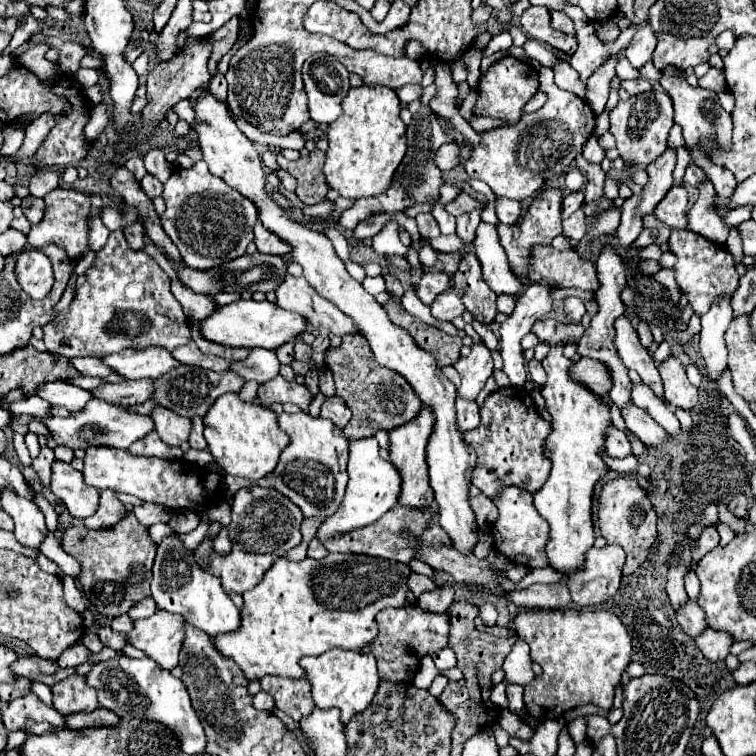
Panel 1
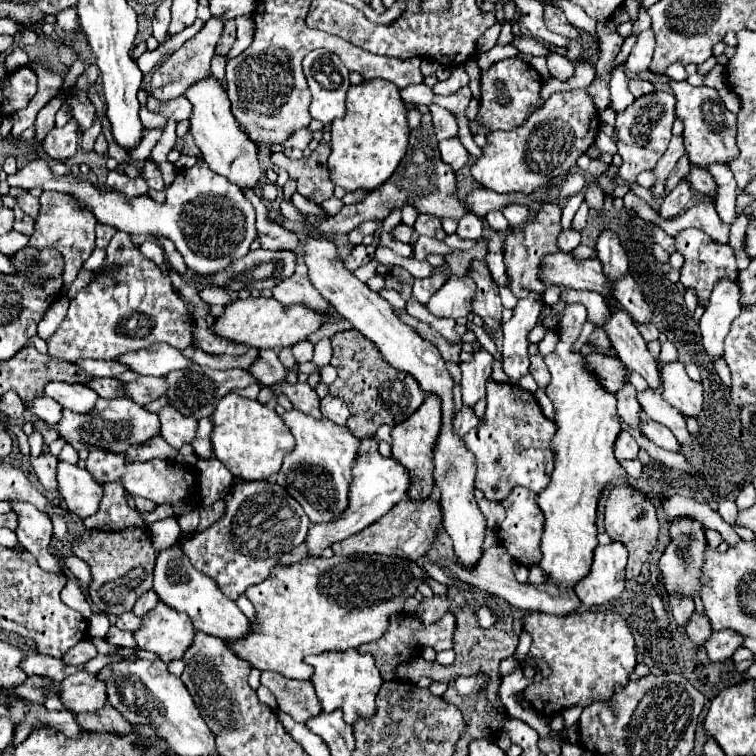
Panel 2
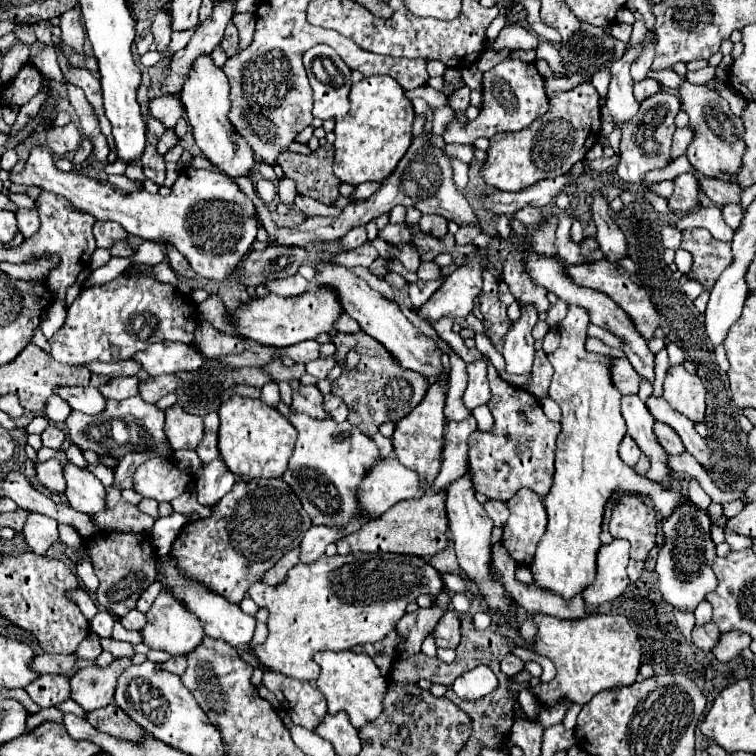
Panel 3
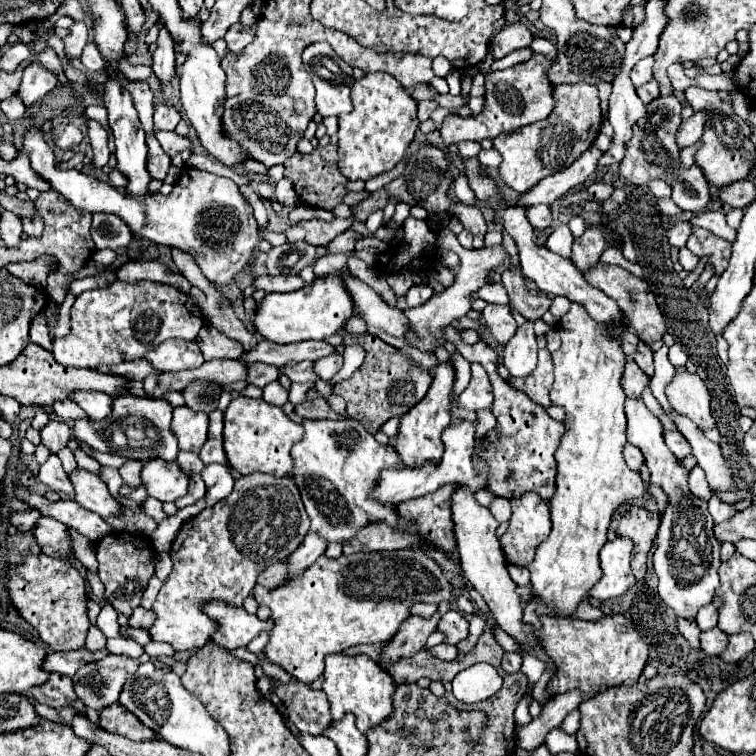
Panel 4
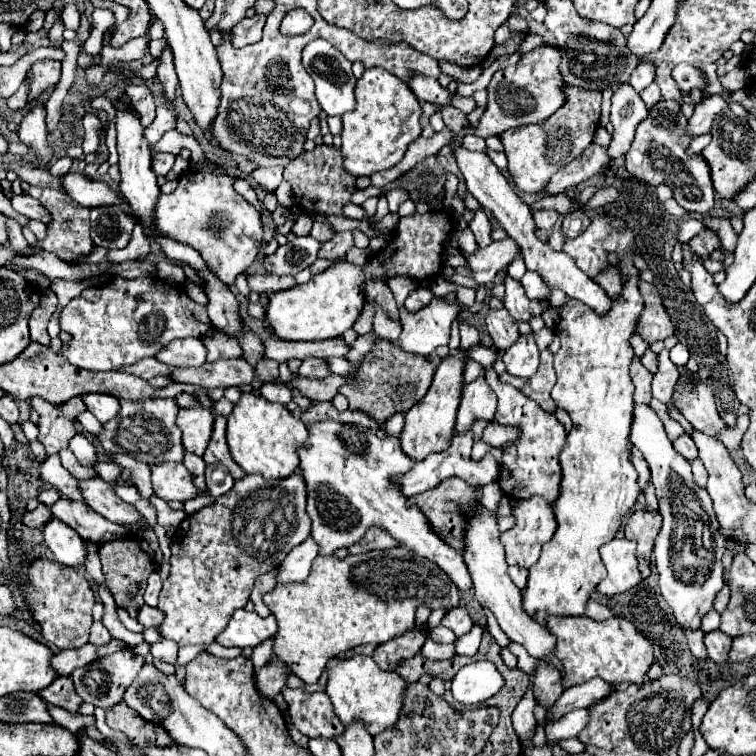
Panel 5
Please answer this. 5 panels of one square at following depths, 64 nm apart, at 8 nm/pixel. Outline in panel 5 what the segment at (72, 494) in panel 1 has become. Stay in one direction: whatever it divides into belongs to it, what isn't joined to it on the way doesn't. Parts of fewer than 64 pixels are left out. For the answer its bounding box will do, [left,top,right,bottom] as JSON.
[78,478,142,524]

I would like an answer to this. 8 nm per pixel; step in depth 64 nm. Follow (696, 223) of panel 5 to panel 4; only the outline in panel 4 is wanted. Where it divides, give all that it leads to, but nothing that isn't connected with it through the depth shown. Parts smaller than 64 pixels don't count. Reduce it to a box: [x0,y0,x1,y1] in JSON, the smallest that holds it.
[668,220,692,248]

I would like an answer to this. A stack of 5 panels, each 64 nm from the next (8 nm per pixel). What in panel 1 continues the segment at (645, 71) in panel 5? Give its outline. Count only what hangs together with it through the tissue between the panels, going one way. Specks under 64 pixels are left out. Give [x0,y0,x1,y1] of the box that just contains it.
[626,24,656,68]

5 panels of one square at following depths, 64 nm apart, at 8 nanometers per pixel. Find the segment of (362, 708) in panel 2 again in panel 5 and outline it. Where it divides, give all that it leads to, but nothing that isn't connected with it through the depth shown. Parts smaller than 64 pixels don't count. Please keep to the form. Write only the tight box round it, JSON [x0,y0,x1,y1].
[326,656,406,736]

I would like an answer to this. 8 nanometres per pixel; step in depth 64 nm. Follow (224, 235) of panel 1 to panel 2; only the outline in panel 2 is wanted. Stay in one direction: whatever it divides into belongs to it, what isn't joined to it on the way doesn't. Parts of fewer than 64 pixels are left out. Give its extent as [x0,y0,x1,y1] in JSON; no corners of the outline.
[8,158,256,276]

